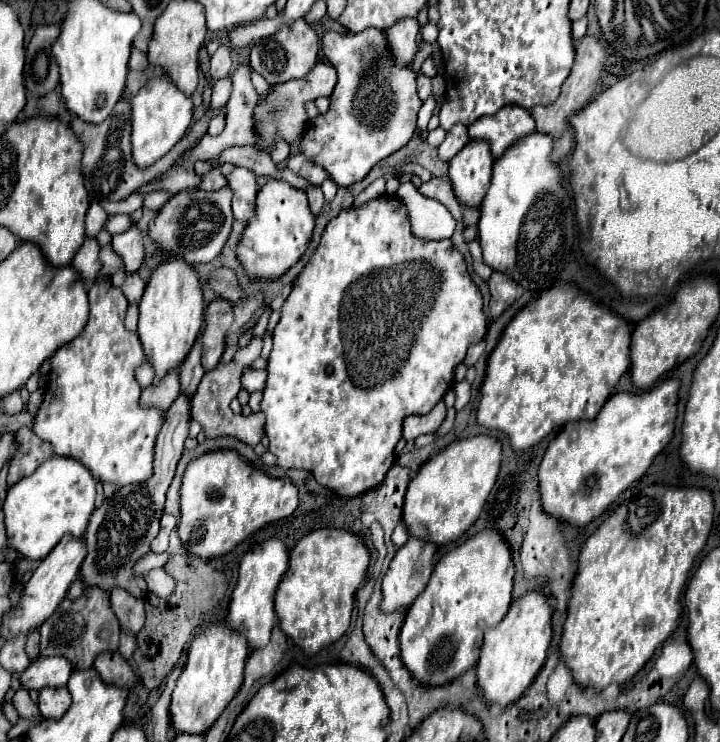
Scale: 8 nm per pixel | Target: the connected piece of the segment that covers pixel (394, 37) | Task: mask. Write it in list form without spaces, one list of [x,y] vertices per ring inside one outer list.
[[[414,17],[400,19],[392,27],[388,27],[384,33],[386,33],[388,49],[392,53],[394,63],[400,65],[400,67],[410,65],[414,55],[420,49],[420,43],[418,43],[420,25],[418,25],[418,21]]]

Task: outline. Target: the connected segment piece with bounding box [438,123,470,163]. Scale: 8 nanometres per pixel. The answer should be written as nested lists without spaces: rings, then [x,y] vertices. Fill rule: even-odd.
[[[460,123],[454,125],[454,127],[448,131],[444,143],[438,147],[438,157],[440,157],[440,161],[448,163],[468,141],[470,141],[470,137],[468,137],[466,125],[460,125]]]

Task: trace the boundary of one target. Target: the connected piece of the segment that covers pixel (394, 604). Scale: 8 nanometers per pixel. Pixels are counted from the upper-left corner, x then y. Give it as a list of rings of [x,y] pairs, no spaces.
[[[410,537],[404,547],[400,547],[390,561],[390,567],[382,579],[382,601],[380,611],[394,613],[394,611],[406,611],[414,599],[424,591],[430,575],[432,575],[432,559],[436,553],[436,545],[430,541],[420,541],[416,537]]]

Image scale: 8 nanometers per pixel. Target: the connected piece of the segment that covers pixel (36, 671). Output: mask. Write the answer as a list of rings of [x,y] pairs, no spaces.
[[[38,657],[20,675],[24,689],[44,689],[44,687],[64,687],[72,675],[72,665],[64,657]]]

